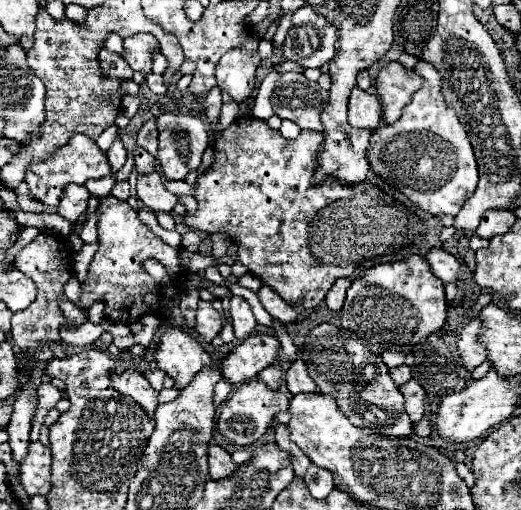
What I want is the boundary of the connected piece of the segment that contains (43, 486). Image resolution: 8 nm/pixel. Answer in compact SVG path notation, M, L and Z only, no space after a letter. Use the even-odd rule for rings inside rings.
M41 442L29 444L29 454L21 466L21 484L33 494L47 494L51 490L51 450Z

